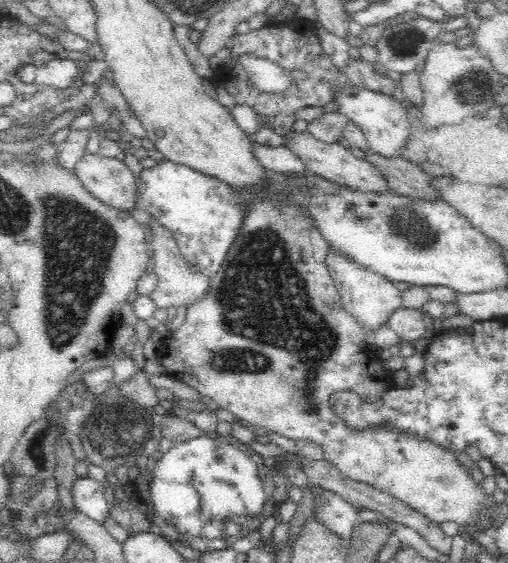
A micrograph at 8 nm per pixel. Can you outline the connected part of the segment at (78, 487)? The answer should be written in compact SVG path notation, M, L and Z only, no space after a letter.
M88 476L79 477L69 487L76 509L100 524L108 515L108 502L104 497L106 495L104 487L104 483L93 480Z

